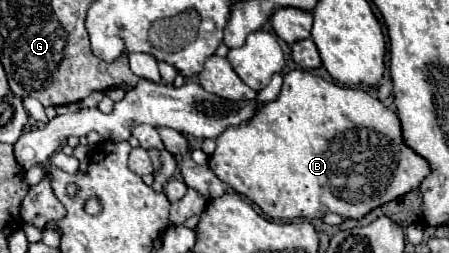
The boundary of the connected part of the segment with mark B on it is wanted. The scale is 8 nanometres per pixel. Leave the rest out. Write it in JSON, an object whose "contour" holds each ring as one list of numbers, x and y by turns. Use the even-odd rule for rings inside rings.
{"contour":[[301,68,285,74,283,90,275,102,261,106,251,122,227,128,217,138,217,148,209,156,209,168,221,182,255,202,273,220,315,220,329,212,361,220,373,208,419,188,431,172,429,162,403,142,401,122,395,112,359,88,325,82]]}

